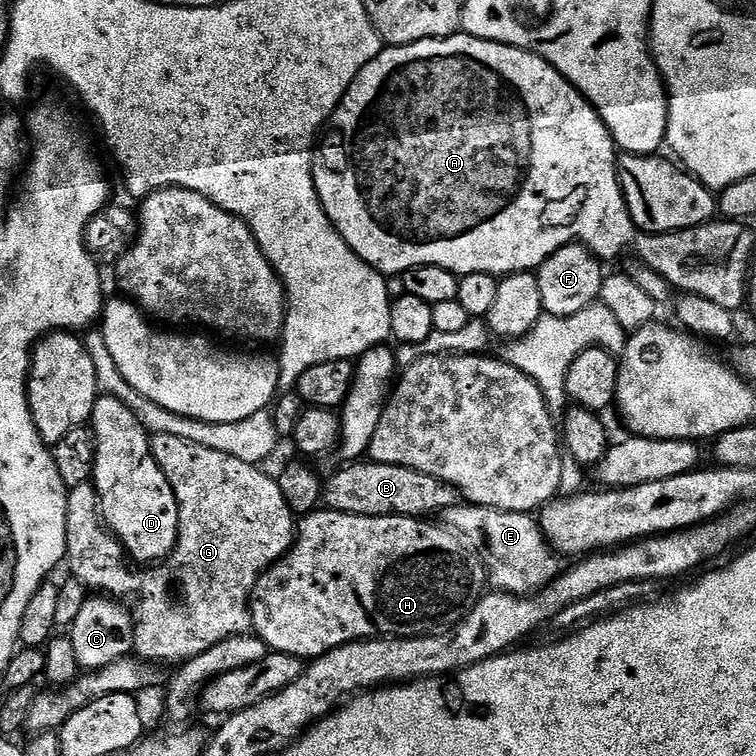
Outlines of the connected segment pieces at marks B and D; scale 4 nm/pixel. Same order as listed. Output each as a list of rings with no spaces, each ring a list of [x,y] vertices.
[[[352,462],[341,472],[323,481],[323,503],[331,511],[359,516],[415,516],[432,518],[461,503],[456,488],[430,474],[410,470],[406,466],[390,466],[371,462]]]
[[[101,395],[92,411],[90,429],[96,435],[94,439],[94,459],[90,464],[90,480],[96,489],[99,519],[104,528],[120,541],[121,547],[131,559],[136,559],[140,566],[152,566],[163,562],[175,549],[179,534],[179,506],[166,474],[152,456],[149,433],[144,431],[138,418],[121,400],[113,396]]]

